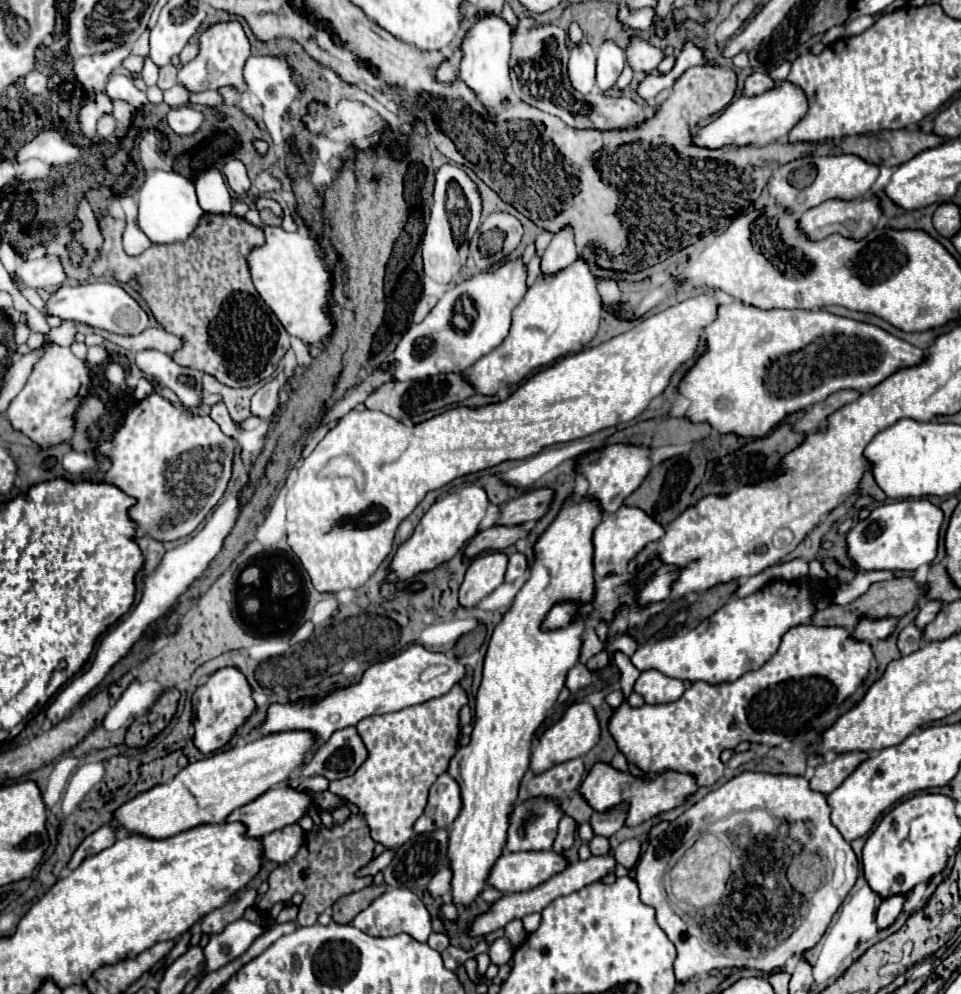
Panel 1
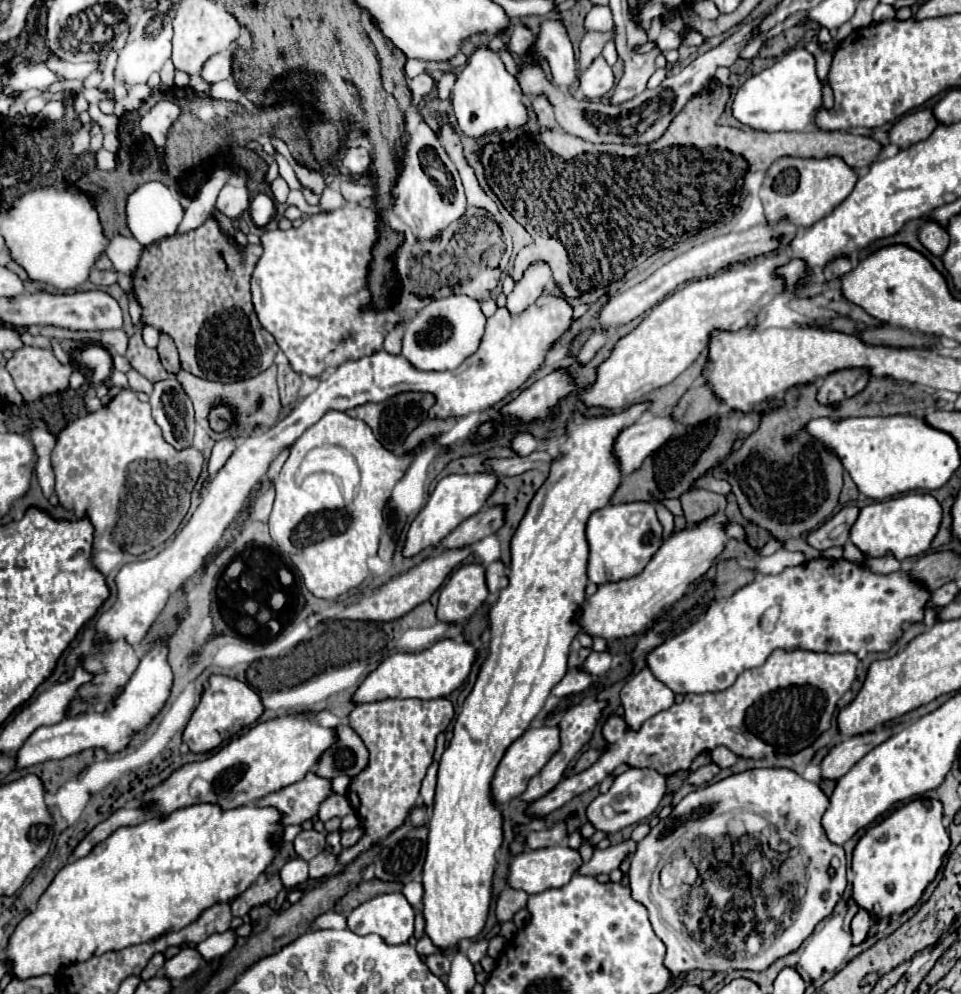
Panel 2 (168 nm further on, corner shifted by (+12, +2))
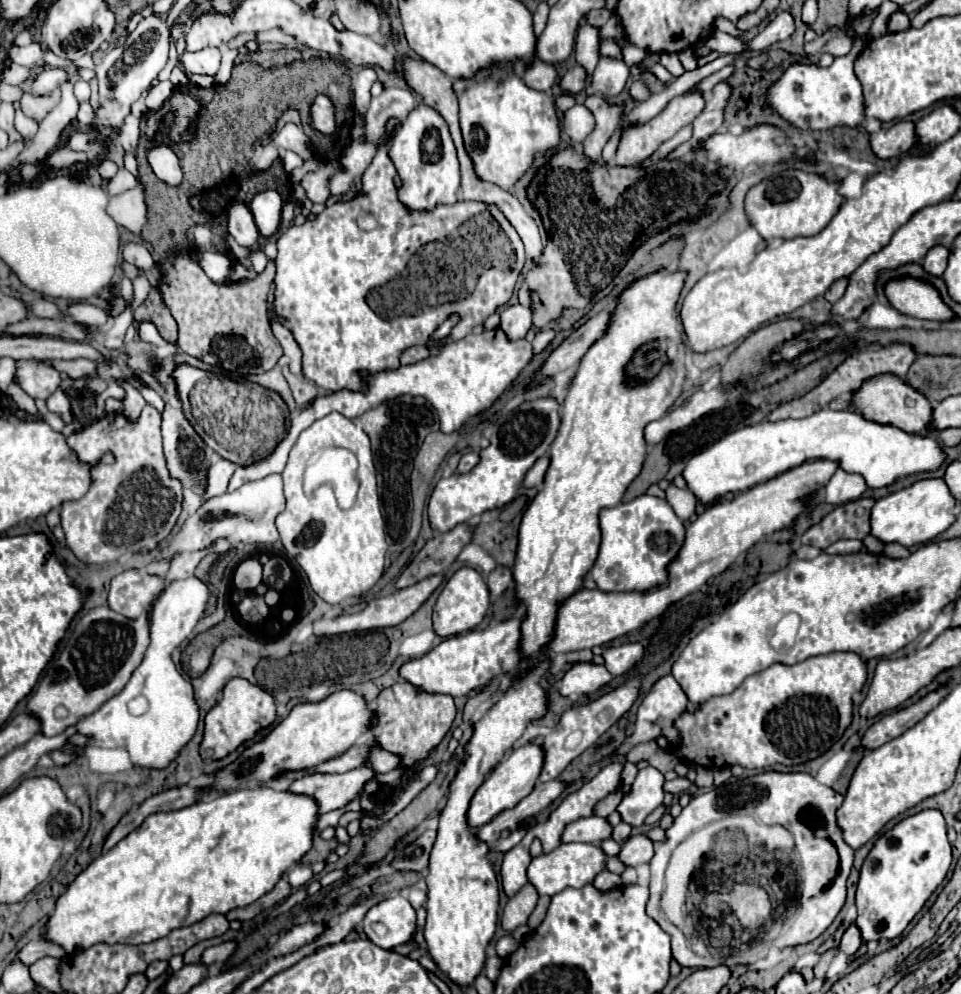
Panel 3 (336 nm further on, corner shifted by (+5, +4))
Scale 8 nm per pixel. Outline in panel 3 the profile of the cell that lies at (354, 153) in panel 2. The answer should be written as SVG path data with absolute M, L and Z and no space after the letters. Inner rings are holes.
M426 103L416 105L406 121L402 121L390 149L390 159L394 161L402 187L398 189L398 199L410 209L432 209L440 203L454 203L456 191L460 187L460 165L456 159L456 147L450 137L448 123L444 117L428 107Z

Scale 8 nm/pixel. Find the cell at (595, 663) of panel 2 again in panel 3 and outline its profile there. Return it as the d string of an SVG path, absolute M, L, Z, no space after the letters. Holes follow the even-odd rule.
M624 643L622 647L604 649L606 669L612 675L622 675L622 673L630 671L642 657L644 657L644 645L642 643Z

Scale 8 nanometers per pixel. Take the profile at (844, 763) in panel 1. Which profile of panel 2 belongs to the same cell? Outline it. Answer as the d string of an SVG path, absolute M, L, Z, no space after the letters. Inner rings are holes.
M877 729L877 731L865 733L865 735L845 737L821 761L821 777L833 779L833 781L843 777L863 755L867 755L873 747L883 743L887 737L889 735L885 729Z

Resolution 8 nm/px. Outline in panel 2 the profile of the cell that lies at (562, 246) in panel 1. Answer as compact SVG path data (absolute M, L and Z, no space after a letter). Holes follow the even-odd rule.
M545 261L531 263L523 277L515 283L515 289L507 295L507 309L519 313L527 309L543 291L551 285L551 267Z

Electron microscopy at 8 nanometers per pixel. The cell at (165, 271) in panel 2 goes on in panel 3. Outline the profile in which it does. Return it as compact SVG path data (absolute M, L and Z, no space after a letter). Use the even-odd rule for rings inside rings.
M188 253L164 259L160 269L164 271L160 293L178 323L180 347L188 355L202 359L234 379L266 373L276 365L282 357L282 347L272 335L266 305L268 289L274 279L274 261L268 261L266 271L256 279L244 279L230 285L216 285L210 281Z

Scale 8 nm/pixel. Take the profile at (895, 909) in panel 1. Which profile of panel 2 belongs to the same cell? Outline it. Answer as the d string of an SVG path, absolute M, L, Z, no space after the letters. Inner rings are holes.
M859 909L859 913L857 913L857 915L853 917L853 921L851 921L853 943L861 943L861 941L867 937L871 925L873 925L873 917L871 917L871 913L865 911L865 909Z

